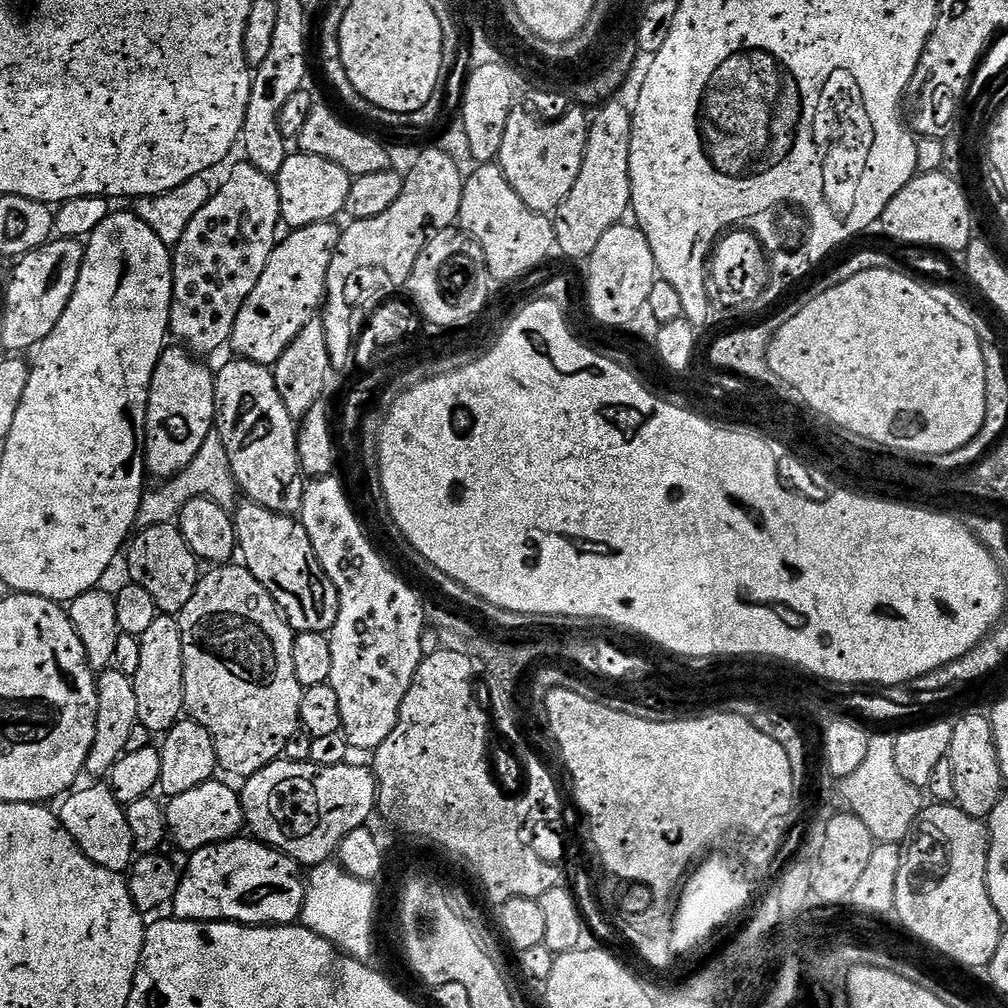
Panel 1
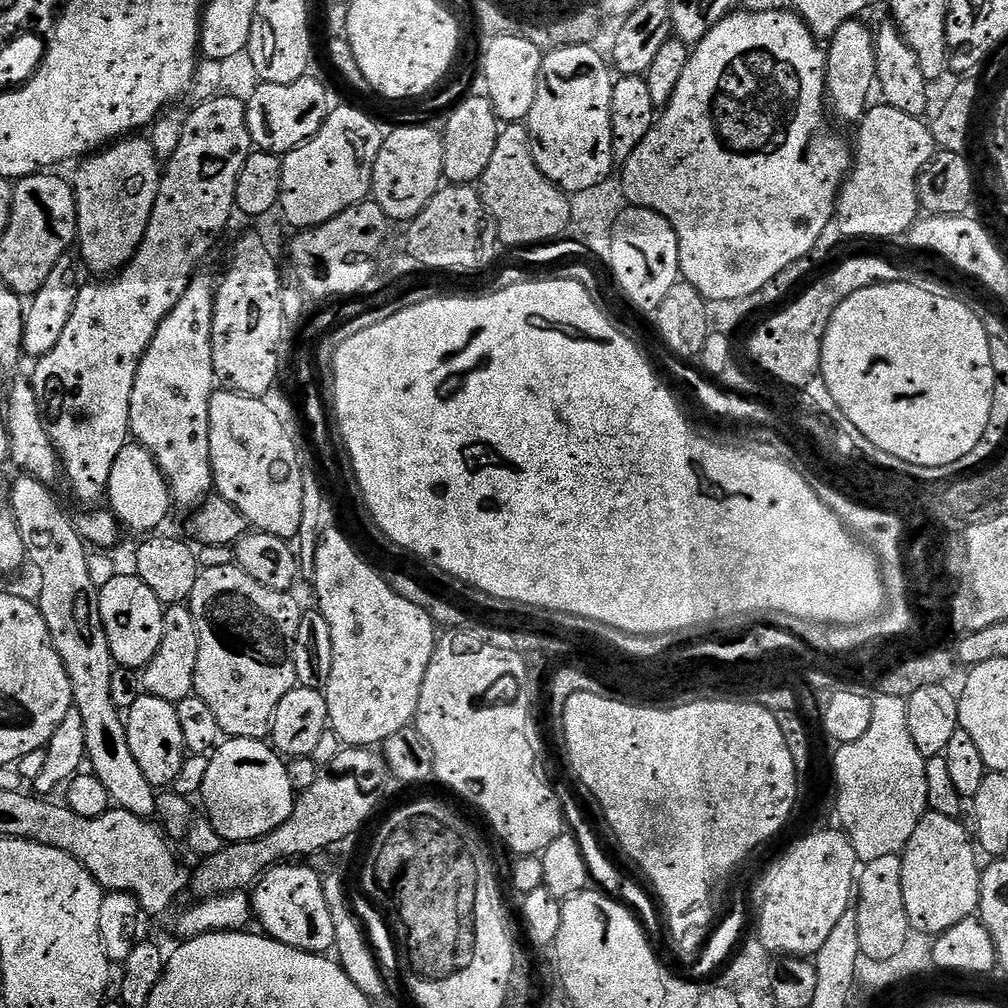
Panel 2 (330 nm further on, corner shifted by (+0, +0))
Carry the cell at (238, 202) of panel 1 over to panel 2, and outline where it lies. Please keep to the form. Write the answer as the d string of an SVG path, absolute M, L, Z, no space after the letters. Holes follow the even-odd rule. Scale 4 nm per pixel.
M197 275L191 286L178 298L178 306L166 314L162 326L154 334L138 374L134 378L134 394L130 394L130 432L138 443L156 459L157 466L168 480L172 498L177 505L195 510L213 491L210 466L210 398L217 391L218 381L212 357L212 331L214 330L214 302L216 288L204 277Z

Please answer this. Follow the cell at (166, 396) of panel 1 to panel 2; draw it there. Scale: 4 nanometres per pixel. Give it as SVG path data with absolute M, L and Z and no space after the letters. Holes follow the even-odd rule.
M129 442L118 454L118 458L114 458L114 470L110 470L106 504L127 531L129 528L132 532L148 532L144 534L155 533L159 529L156 527L167 518L168 511L174 508L168 480L157 466L156 459L142 445Z

